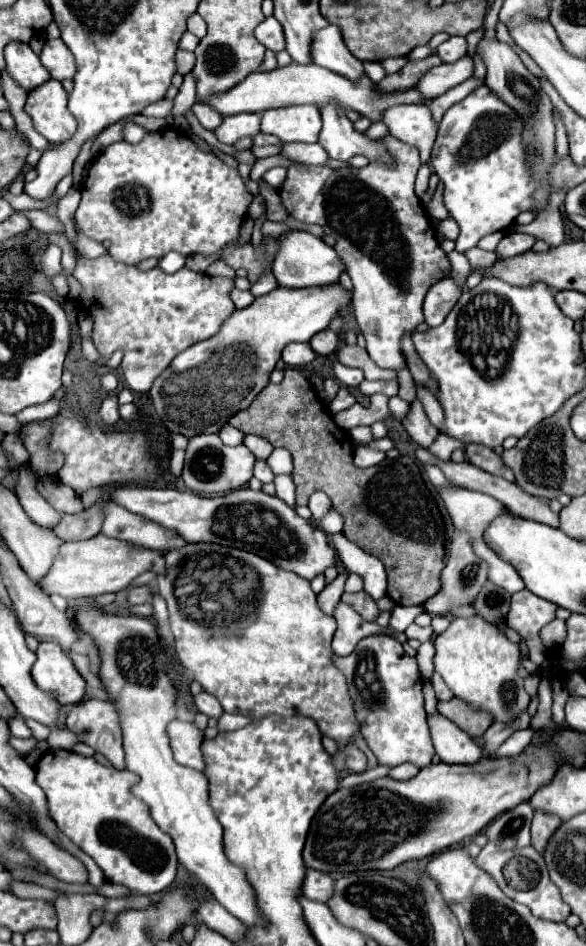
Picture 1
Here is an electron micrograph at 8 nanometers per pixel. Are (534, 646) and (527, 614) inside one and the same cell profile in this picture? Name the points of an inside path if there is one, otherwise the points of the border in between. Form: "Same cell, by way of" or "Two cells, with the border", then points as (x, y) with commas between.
Same cell, by way of (532, 630)

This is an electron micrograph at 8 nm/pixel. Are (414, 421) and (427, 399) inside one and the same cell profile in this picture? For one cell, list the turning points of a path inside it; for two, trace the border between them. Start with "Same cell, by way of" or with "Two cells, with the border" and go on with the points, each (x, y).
Two cells, with the border (417, 398), (421, 400), (425, 408), (426, 414), (430, 419), (430, 422), (438, 430), (441, 431)

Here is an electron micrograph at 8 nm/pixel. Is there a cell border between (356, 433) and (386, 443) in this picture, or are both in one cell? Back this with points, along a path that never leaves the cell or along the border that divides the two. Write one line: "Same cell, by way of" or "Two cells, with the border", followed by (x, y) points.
Two cells, with the border (353, 443), (357, 442), (357, 444), (367, 445), (371, 444), (371, 442), (373, 442), (375, 438)

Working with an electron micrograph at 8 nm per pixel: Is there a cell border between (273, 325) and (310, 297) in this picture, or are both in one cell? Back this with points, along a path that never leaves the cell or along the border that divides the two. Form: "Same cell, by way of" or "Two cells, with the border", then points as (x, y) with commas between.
Same cell, by way of (297, 319)

